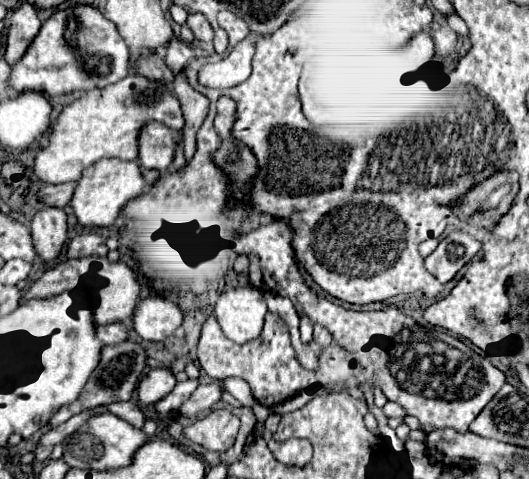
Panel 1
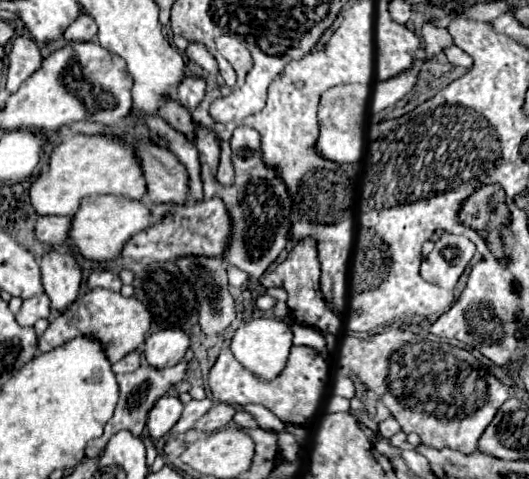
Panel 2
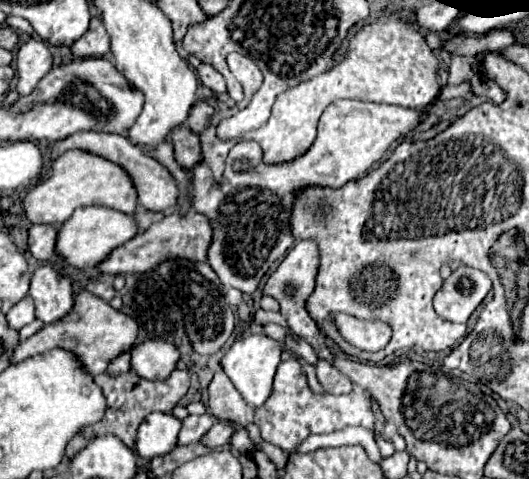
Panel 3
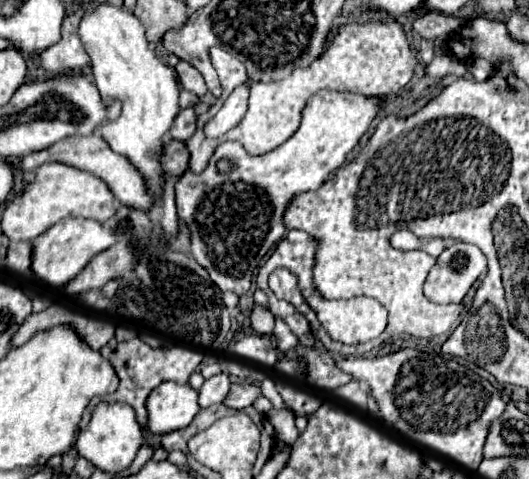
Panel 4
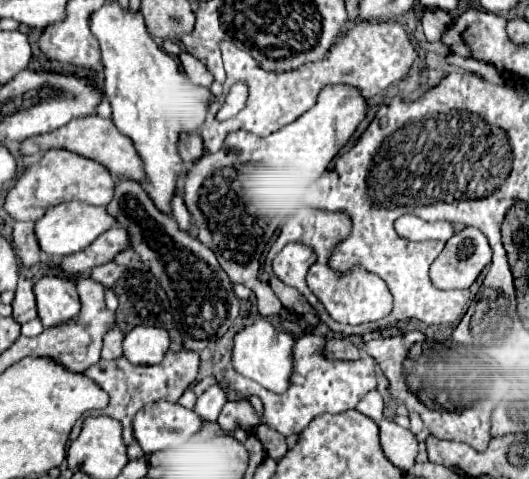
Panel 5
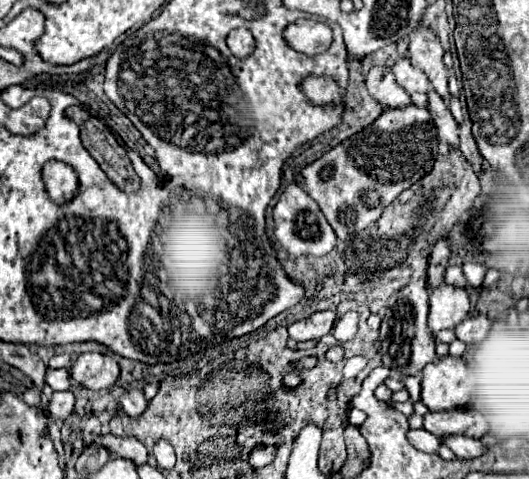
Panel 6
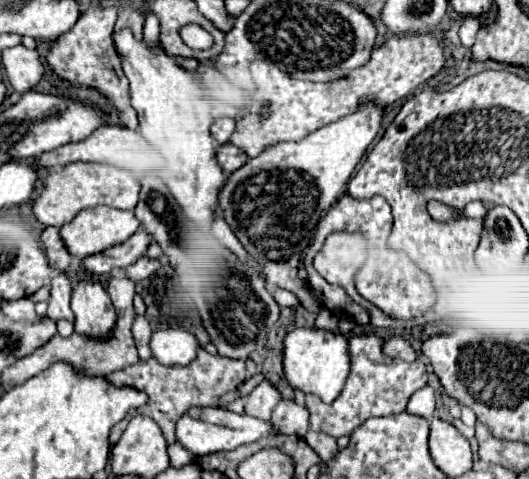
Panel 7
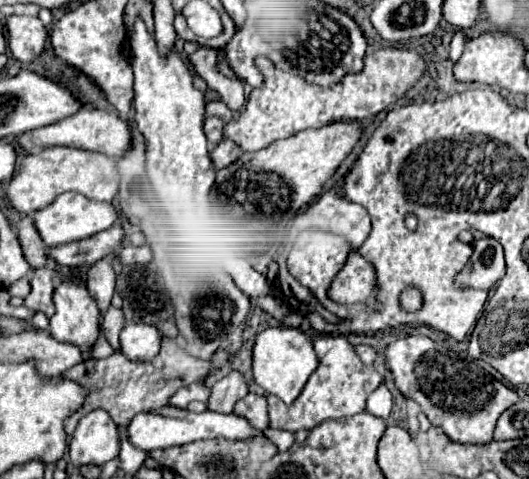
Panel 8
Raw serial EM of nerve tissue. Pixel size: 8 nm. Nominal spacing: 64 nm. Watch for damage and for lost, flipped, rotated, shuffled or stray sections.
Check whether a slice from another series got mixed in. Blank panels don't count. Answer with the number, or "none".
6

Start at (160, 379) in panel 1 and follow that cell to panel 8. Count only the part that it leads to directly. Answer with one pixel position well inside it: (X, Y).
(168, 427)

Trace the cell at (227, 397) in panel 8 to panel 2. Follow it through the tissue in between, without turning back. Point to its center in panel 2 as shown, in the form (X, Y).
(197, 409)

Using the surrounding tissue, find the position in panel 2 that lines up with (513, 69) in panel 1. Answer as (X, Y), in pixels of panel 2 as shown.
(507, 88)

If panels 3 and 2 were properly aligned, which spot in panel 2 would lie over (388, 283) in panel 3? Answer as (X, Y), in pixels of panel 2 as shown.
(367, 257)

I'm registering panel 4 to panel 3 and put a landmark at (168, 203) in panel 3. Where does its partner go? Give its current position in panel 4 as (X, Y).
(153, 208)

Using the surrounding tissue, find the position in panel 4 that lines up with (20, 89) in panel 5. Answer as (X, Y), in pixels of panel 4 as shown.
(12, 106)

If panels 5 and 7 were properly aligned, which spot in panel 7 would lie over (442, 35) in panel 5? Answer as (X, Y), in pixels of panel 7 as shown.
(478, 36)

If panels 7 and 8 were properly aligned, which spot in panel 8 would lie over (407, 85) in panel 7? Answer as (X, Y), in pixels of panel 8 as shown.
(397, 94)

